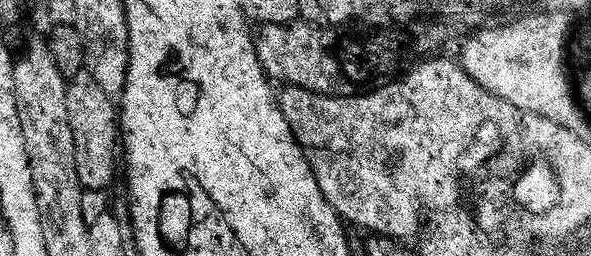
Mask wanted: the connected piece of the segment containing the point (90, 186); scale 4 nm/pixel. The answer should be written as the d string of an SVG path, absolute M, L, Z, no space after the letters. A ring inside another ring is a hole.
M82 69L72 78L67 79L68 95L66 104L70 112L70 128L74 132L74 168L78 168L78 180L85 190L109 189L112 177L116 174L116 162L118 166L118 114L110 103L110 96L98 88L94 76L90 76L88 70Z

